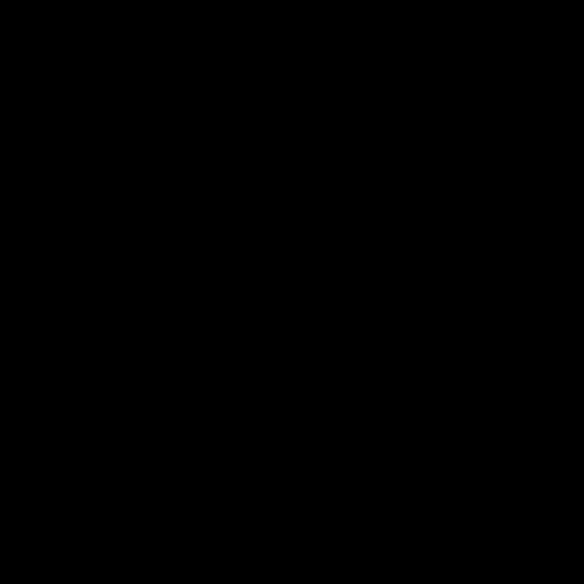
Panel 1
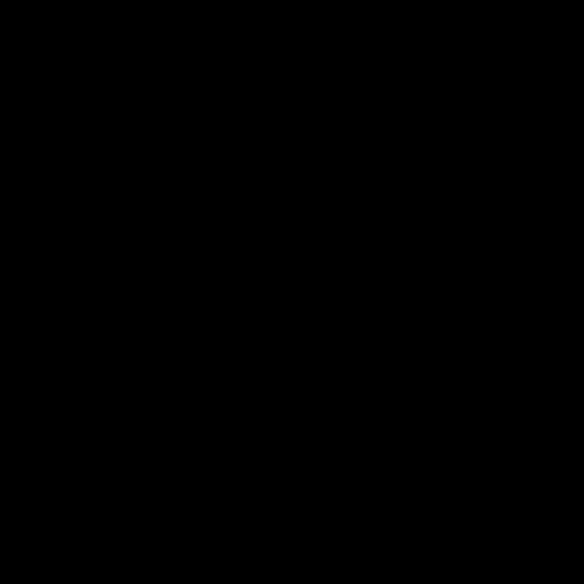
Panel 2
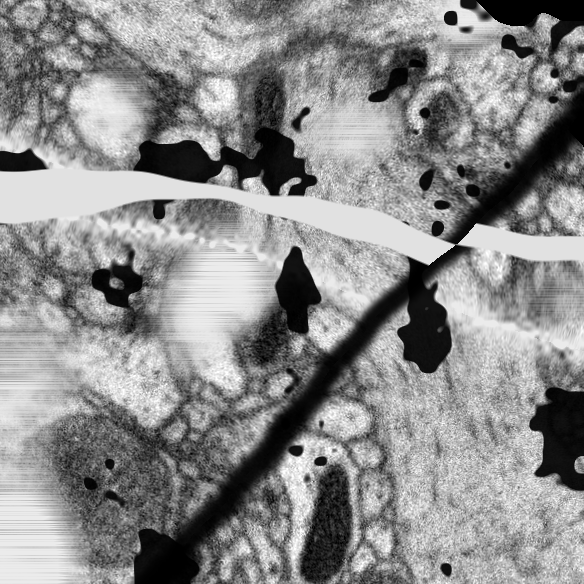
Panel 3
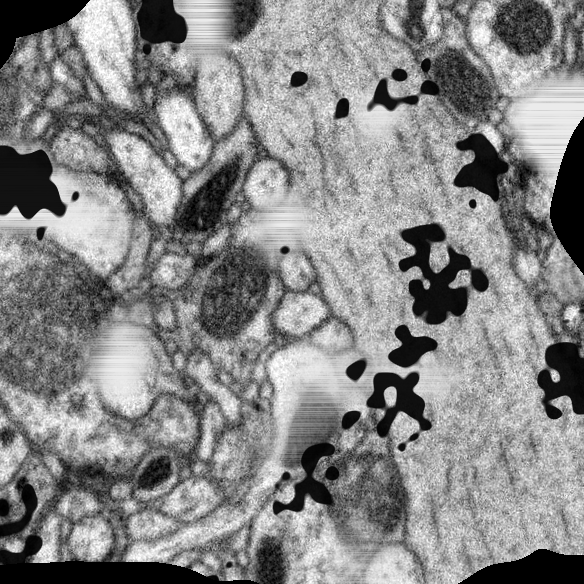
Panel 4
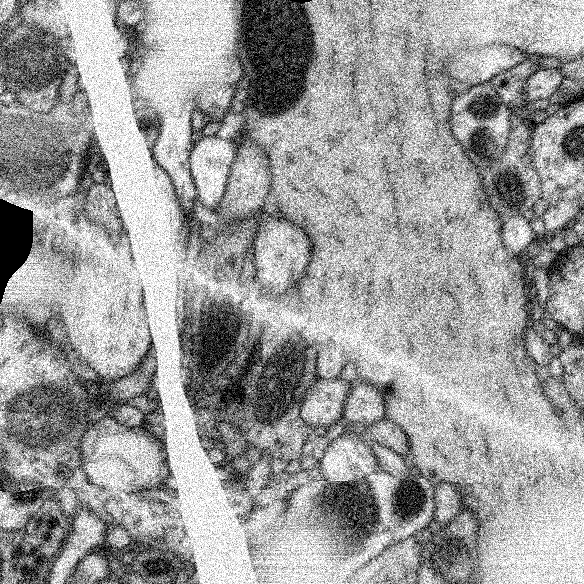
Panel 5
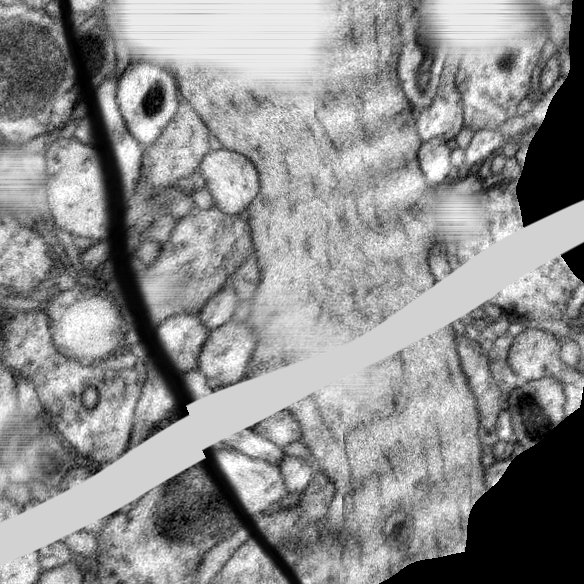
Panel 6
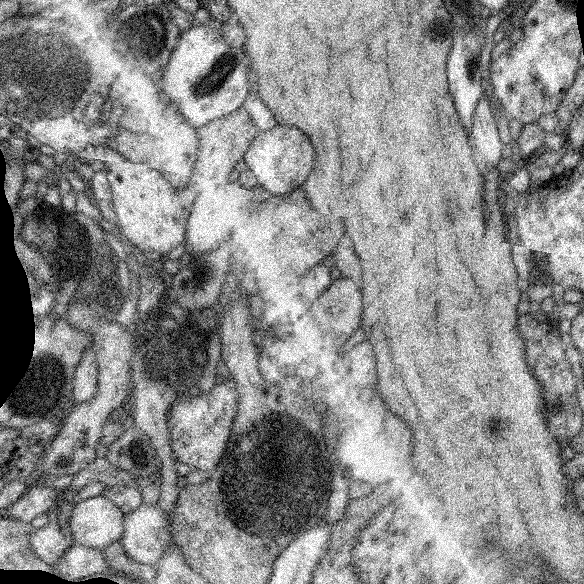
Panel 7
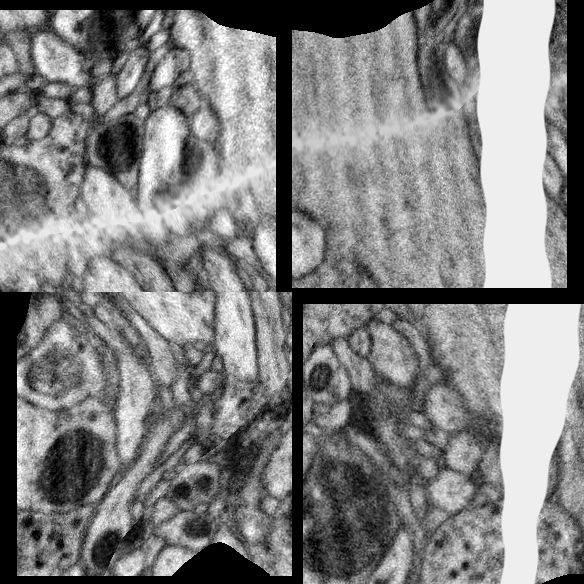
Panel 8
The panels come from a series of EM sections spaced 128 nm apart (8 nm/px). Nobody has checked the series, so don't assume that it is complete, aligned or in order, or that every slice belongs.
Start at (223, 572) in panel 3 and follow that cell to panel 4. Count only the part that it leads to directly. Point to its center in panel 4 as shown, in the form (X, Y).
(212, 421)

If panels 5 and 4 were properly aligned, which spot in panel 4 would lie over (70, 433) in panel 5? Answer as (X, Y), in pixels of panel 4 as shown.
(74, 346)

